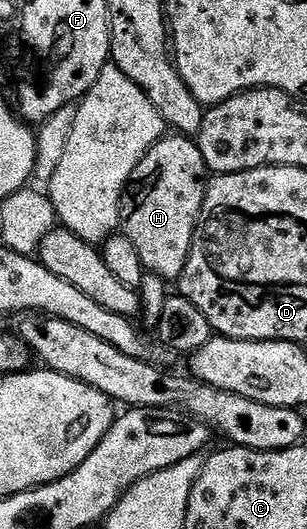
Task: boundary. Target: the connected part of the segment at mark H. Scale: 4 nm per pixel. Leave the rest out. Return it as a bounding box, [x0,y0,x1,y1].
[120,136,207,280]

